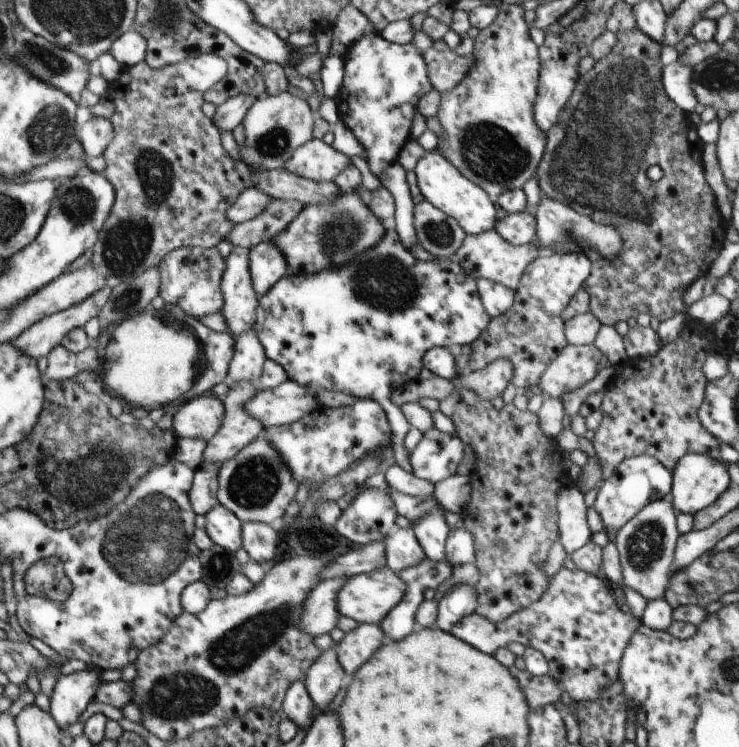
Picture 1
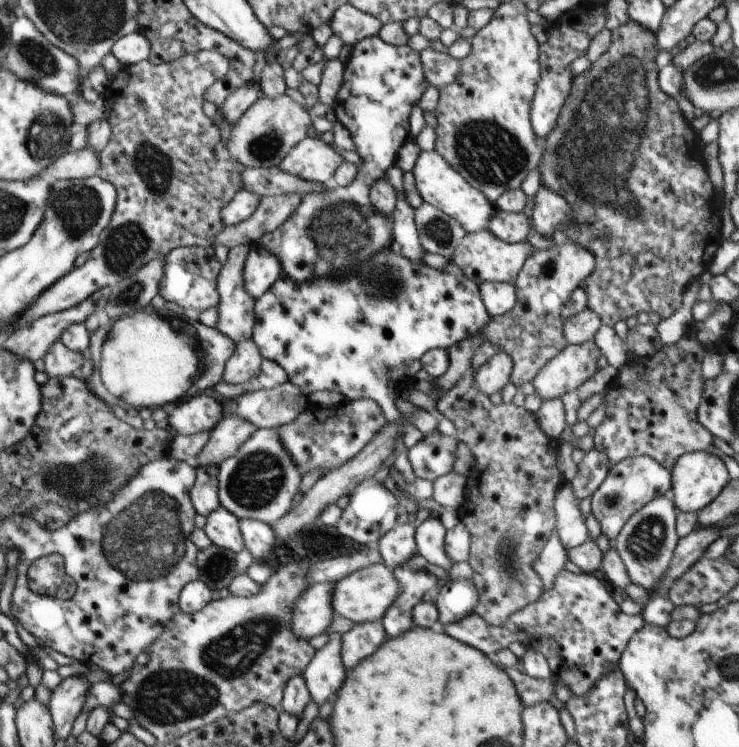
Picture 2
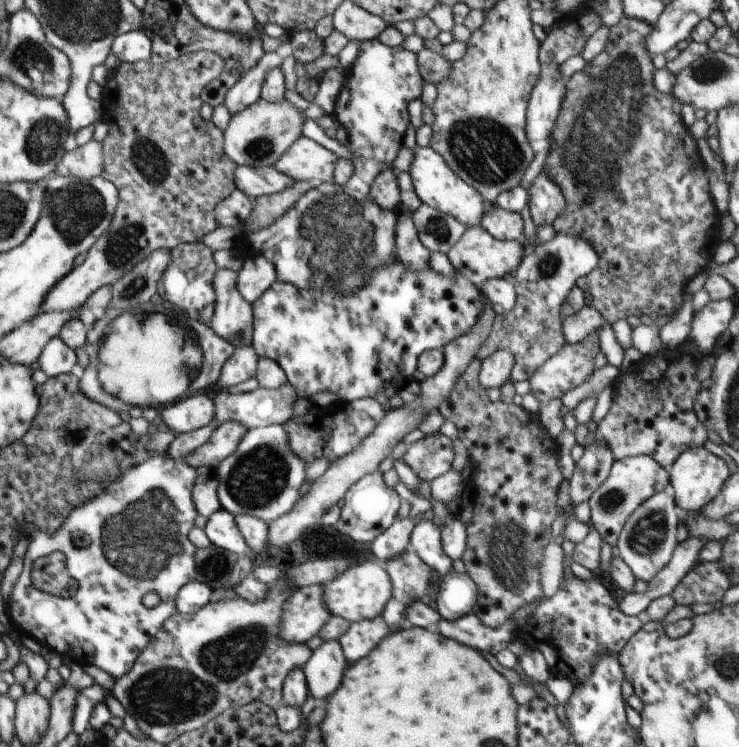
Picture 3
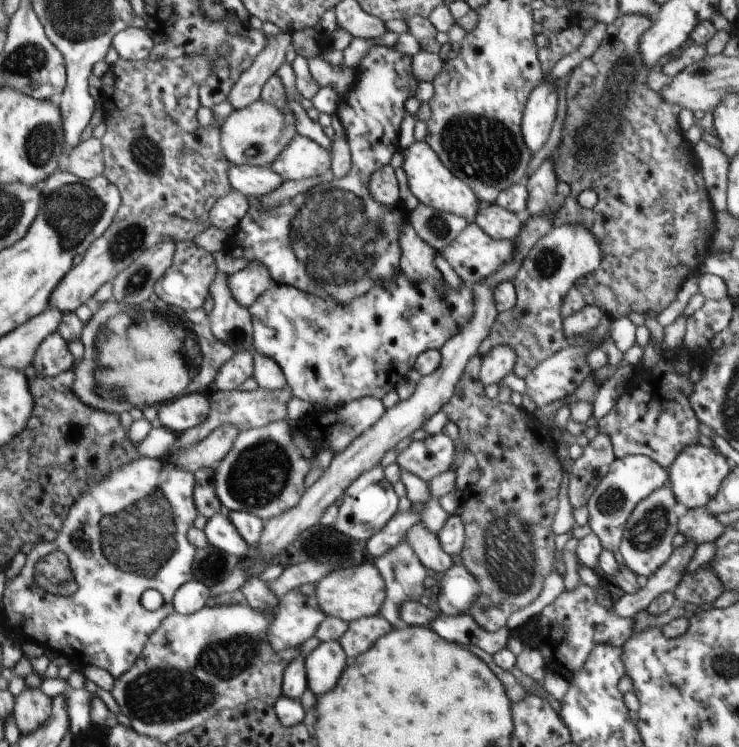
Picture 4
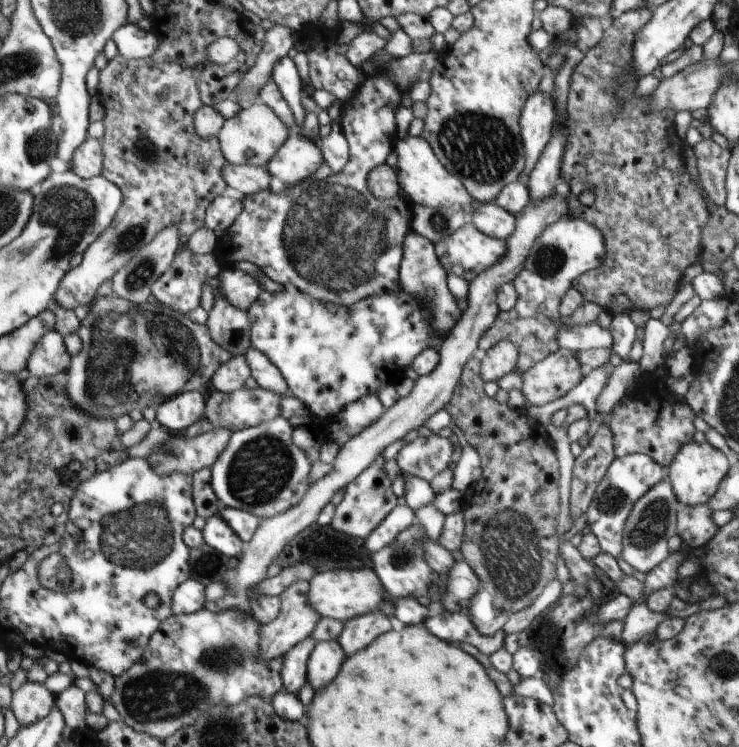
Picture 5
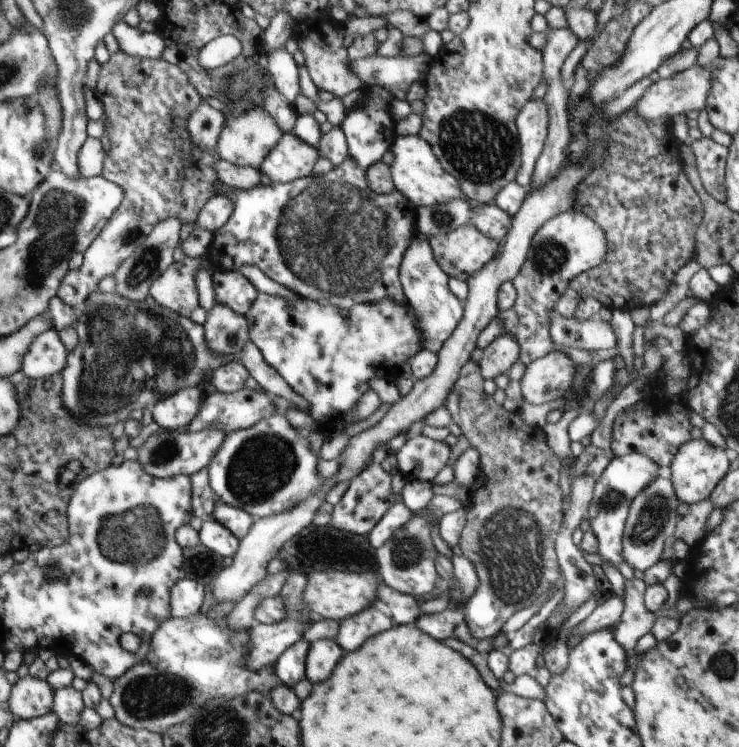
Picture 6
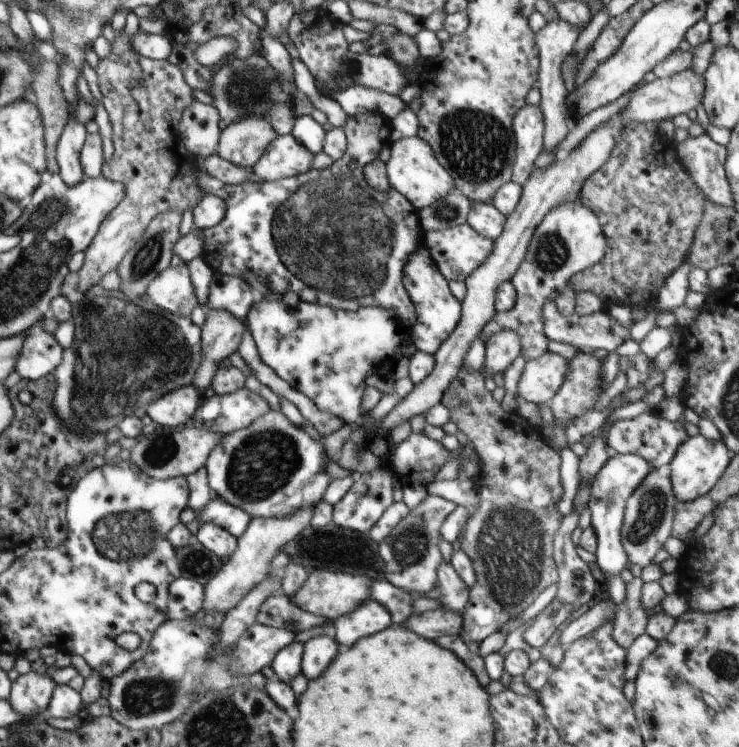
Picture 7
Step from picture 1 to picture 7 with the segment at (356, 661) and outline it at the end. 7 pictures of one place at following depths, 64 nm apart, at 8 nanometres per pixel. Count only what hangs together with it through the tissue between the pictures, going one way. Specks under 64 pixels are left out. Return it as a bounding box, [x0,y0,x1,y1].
[333,599,392,648]

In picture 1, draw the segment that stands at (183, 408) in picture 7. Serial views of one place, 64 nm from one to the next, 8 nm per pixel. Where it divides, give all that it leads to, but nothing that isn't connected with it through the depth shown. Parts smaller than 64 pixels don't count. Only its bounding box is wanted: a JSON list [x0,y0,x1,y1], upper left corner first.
[172,393,224,443]

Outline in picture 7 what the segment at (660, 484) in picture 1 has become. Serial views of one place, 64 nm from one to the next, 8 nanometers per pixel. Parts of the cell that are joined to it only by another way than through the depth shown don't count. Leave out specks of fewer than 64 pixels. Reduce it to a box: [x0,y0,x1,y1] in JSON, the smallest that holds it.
[587,453,654,581]

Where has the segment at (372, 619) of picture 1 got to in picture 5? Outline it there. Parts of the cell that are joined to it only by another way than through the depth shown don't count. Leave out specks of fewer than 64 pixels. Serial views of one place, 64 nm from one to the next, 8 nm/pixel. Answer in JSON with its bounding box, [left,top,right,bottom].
[309,567,386,623]

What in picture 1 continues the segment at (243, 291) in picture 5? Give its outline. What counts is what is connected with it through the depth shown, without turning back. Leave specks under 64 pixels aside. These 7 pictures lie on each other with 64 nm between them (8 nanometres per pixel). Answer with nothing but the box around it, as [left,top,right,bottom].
[248,241,290,298]

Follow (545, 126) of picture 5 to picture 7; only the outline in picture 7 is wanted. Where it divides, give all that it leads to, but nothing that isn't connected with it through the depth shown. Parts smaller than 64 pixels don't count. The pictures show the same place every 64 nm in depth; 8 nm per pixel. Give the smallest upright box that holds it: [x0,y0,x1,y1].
[513,103,545,187]

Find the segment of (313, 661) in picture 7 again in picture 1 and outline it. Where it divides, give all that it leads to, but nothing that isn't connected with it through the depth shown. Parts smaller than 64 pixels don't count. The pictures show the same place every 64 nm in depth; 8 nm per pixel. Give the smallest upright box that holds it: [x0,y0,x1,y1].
[303,645,345,712]

